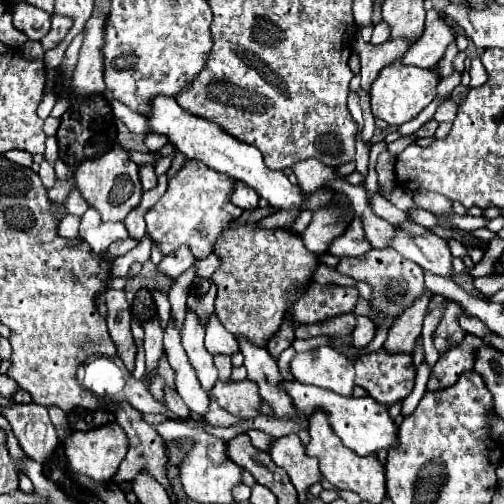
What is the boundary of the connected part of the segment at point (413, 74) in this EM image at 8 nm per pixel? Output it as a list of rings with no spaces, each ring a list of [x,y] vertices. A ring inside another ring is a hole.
[[[394,62],[390,66],[386,66],[380,76],[376,78],[376,82],[372,84],[372,114],[374,118],[380,118],[392,126],[400,126],[408,120],[412,120],[414,116],[418,116],[418,112],[422,112],[436,96],[436,84],[438,78],[430,72],[430,70],[422,70],[422,68],[414,68],[414,66],[404,66],[402,62]]]

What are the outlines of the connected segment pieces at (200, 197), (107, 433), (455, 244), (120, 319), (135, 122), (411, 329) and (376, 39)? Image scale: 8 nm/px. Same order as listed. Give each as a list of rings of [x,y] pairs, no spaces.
[[[186,160],[180,172],[168,180],[164,196],[144,214],[146,234],[154,244],[158,244],[164,256],[176,252],[180,246],[188,246],[194,258],[202,260],[212,254],[218,234],[242,214],[242,210],[230,202],[232,192],[234,178],[226,178],[226,174],[218,174],[208,166],[202,166],[200,160]]]
[[[55,406],[47,409],[50,420],[56,428],[58,440],[62,442],[62,446],[66,446],[66,458],[72,464],[72,468],[80,474],[86,474],[86,476],[98,480],[98,482],[108,482],[116,474],[116,470],[118,470],[122,458],[126,456],[126,450],[128,450],[128,438],[124,434],[124,430],[118,424],[106,424],[106,426],[100,426],[100,428],[94,428],[88,432],[70,430],[68,418],[62,410]]]
[[[448,239],[447,241],[448,246],[450,247],[451,253],[453,257],[459,257],[461,258],[464,263],[466,264],[467,268],[472,268],[475,266],[475,264],[472,261],[470,256],[468,255],[466,247],[457,240],[454,239]]]
[[[108,290],[106,292],[106,308],[108,308],[108,330],[110,336],[118,348],[118,358],[122,358],[124,366],[134,372],[134,356],[136,356],[136,344],[130,330],[130,304],[126,300],[124,290]]]
[[[109,99],[108,102],[114,116],[120,118],[120,120],[126,124],[126,128],[128,128],[130,132],[136,132],[136,134],[148,132],[148,120],[146,120],[144,116],[134,114],[128,106],[122,106],[122,102],[118,102],[118,100]]]
[[[426,288],[422,292],[422,298],[418,298],[418,302],[414,302],[414,306],[410,306],[410,310],[404,310],[402,318],[398,318],[398,322],[394,322],[394,326],[390,328],[388,340],[384,344],[386,350],[412,352],[416,338],[422,334],[422,322],[424,322],[432,296],[434,296],[434,292],[430,292]]]
[[[386,22],[376,24],[376,26],[374,26],[374,34],[372,34],[372,40],[370,40],[370,42],[374,42],[374,44],[382,44],[382,42],[386,42],[388,38],[390,38],[390,26],[388,26]]]

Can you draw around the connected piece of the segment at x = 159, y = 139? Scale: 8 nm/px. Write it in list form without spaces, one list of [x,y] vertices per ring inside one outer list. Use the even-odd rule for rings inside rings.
[[[148,132],[148,134],[146,134],[146,138],[144,138],[144,144],[148,146],[148,150],[150,150],[150,152],[156,152],[156,150],[160,150],[164,144],[168,144],[168,140],[166,140],[166,136],[162,136],[162,134]]]

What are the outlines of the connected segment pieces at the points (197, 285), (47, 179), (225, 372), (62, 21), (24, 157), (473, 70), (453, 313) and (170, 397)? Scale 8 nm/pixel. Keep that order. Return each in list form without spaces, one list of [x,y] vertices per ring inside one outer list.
[[[194,278],[192,288],[188,290],[186,308],[198,314],[202,326],[206,326],[208,318],[214,314],[214,298],[216,298],[214,282],[210,278]]]
[[[46,162],[41,163],[38,175],[40,176],[40,179],[42,180],[44,186],[47,189],[52,188],[52,186],[54,186],[56,182],[56,175],[54,167],[52,165]]]
[[[218,354],[218,356],[214,356],[214,364],[216,364],[216,368],[218,368],[218,378],[220,378],[222,382],[228,382],[228,380],[230,380],[230,372],[232,372],[230,356]]]
[[[54,14],[54,16],[52,16],[52,28],[50,28],[50,32],[40,40],[40,44],[42,44],[44,52],[48,52],[48,50],[56,48],[56,46],[64,40],[64,36],[68,34],[68,30],[70,30],[70,28],[72,28],[72,18]]]
[[[8,150],[4,156],[12,162],[16,162],[16,164],[22,164],[22,166],[28,166],[28,168],[32,166],[32,154],[28,154],[24,150]]]
[[[480,58],[472,60],[472,64],[470,64],[470,76],[472,76],[470,86],[482,86],[486,82],[486,70],[484,70]]]
[[[450,302],[448,308],[444,310],[444,316],[434,332],[434,346],[440,354],[444,354],[452,344],[458,344],[462,342],[462,338],[466,336],[464,330],[460,328],[458,324],[458,318],[462,316],[462,308],[456,304],[456,302]]]
[[[166,390],[166,406],[168,406],[174,414],[178,414],[178,416],[182,416],[182,418],[188,418],[188,416],[190,416],[188,406],[182,402],[182,398],[176,394],[176,390]]]

